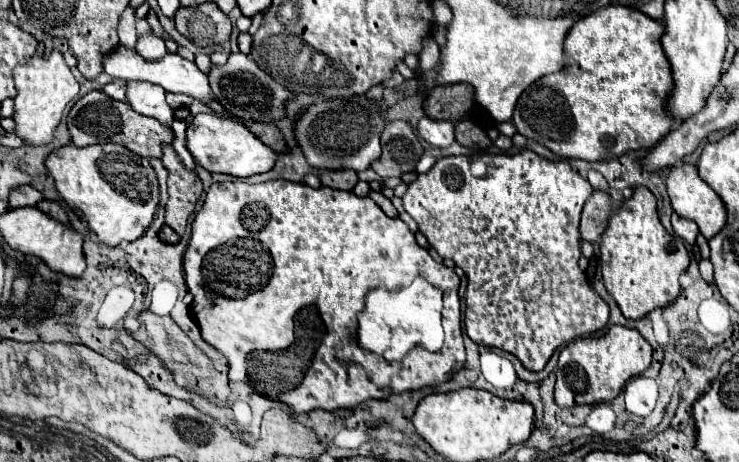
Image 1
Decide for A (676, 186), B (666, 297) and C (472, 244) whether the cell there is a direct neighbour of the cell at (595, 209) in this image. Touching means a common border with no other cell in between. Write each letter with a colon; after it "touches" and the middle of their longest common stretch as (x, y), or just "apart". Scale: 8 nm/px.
A: apart
B: touches (605, 227)
C: touches (580, 216)

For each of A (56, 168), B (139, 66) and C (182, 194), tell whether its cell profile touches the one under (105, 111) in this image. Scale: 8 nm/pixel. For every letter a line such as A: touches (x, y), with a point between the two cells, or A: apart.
A: touches (111, 142)
B: apart
C: touches (162, 148)

